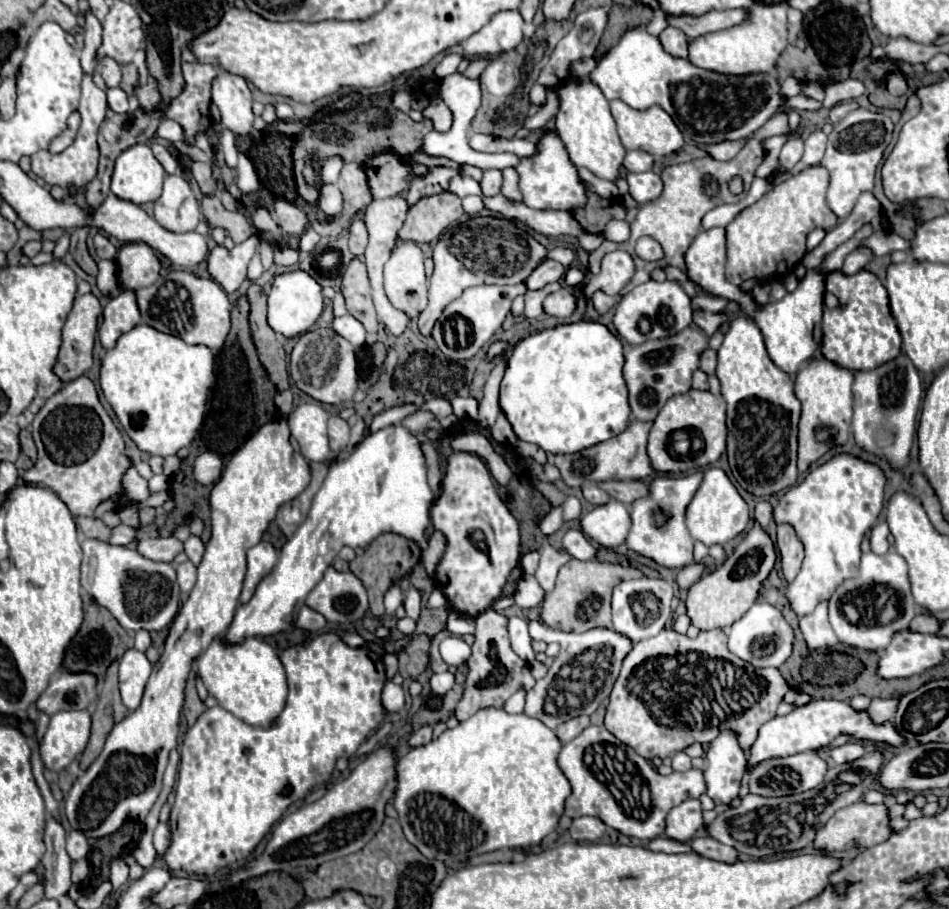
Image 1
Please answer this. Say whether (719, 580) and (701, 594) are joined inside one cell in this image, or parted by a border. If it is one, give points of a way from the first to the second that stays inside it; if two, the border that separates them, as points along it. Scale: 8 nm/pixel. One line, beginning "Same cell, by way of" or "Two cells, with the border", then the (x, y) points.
Same cell, by way of (707, 585)

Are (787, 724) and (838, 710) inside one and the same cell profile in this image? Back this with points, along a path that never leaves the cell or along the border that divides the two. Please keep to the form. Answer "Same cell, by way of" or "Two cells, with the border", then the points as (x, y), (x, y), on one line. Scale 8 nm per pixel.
Same cell, by way of (809, 710)

